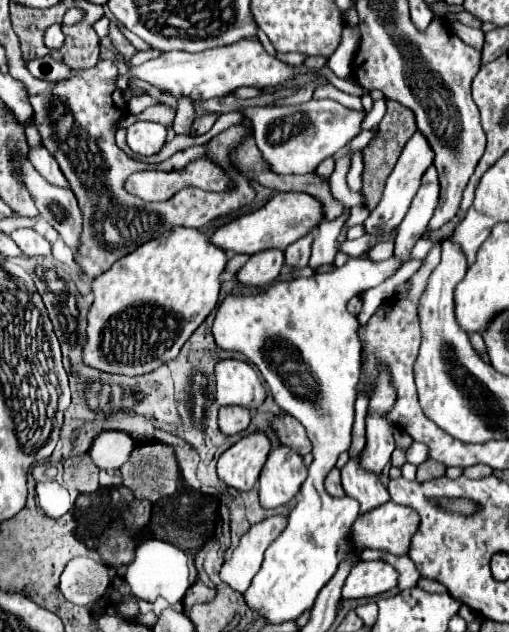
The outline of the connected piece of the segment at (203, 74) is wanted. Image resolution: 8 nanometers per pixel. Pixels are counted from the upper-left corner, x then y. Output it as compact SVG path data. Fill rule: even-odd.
M244 38L240 42L234 42L232 46L222 46L216 50L204 50L204 52L164 52L154 60L148 60L136 68L132 68L128 74L118 78L118 86L126 88L126 82L130 78L146 80L154 86L158 86L164 92L180 96L190 96L192 100L208 100L214 96L226 96L232 90L240 86L256 86L258 89L266 89L266 86L278 86L290 78L294 78L296 72L288 68L278 58L270 56L258 38Z

